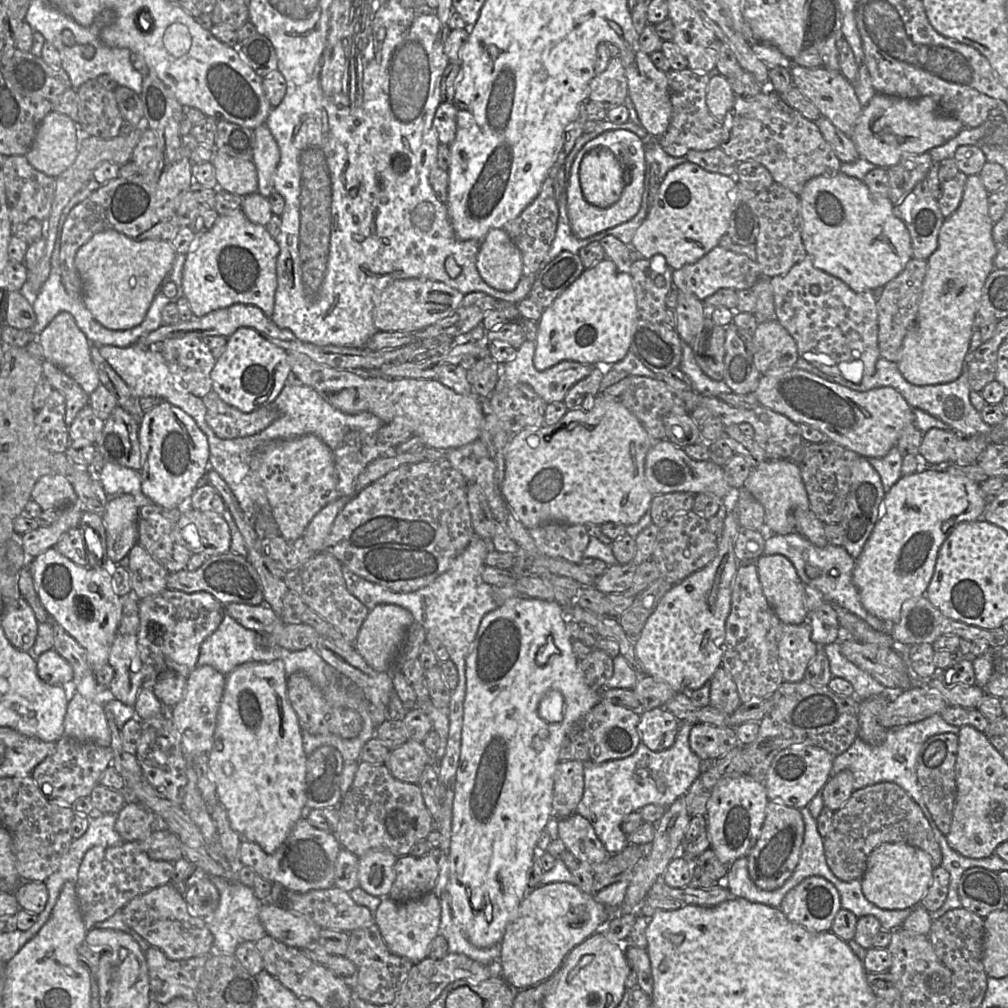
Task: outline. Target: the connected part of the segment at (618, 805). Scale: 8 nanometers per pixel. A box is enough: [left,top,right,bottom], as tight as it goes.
[575,722,701,854]

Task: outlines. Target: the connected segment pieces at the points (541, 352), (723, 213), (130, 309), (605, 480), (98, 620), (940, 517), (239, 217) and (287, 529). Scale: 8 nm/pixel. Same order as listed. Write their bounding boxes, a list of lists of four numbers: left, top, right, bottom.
[[534,258,639,371],[630,162,737,270],[74,230,176,330],[501,395,654,529],[30,547,123,672],[853,469,988,622],[182,210,279,317],[250,435,339,541]]

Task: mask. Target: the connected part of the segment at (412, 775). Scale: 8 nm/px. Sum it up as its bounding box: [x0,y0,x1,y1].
[384,741,432,784]

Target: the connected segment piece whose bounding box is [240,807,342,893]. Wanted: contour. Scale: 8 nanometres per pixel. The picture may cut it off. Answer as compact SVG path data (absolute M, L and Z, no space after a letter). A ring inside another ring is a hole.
M303 808L301 818L273 854L265 853L256 843L243 840L240 844L240 863L251 867L257 875L291 891L304 893L334 886L336 860L342 847L334 835L310 825L307 821L310 810Z

